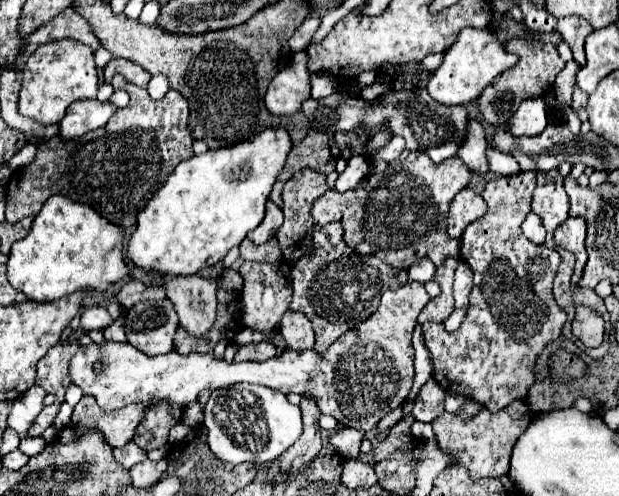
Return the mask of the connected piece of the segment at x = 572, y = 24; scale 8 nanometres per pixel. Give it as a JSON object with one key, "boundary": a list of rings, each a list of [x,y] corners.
{"boundary":[[[569,16],[569,18],[561,18],[557,22],[557,32],[569,44],[569,48],[573,52],[573,58],[583,66],[585,64],[583,44],[585,44],[585,38],[593,32],[591,24],[587,20],[583,20],[581,16]]]}

